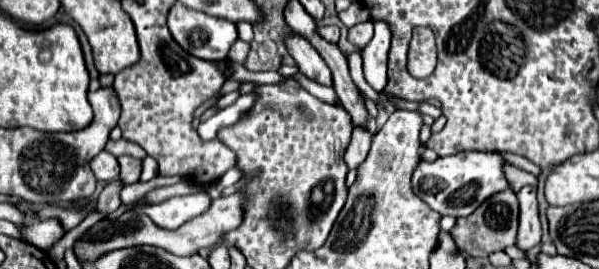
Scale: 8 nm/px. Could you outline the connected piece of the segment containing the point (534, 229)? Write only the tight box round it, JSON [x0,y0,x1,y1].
[516,187,540,253]

